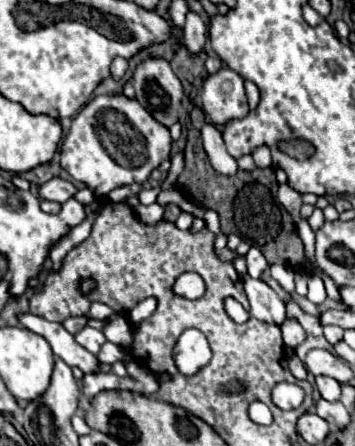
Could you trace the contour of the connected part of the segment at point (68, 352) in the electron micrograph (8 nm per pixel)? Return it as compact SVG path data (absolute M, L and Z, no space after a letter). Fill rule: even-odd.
M19 313L17 319L19 319L19 325L23 325L25 329L45 337L47 343L51 345L53 353L57 357L61 357L69 367L79 367L83 373L97 371L97 363L99 363L97 357L91 355L81 345L77 345L73 335L67 333L61 323L47 321L39 315L33 315L33 313Z

